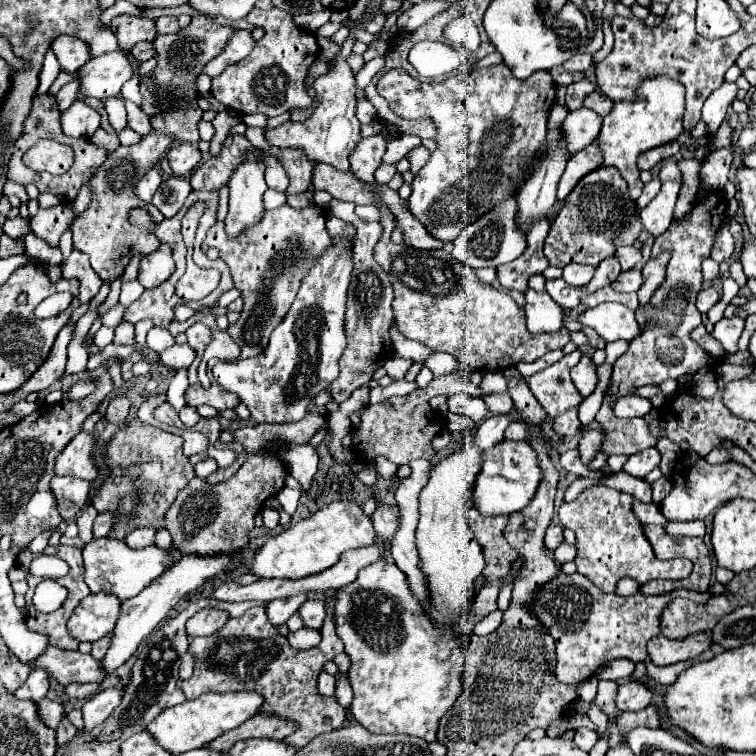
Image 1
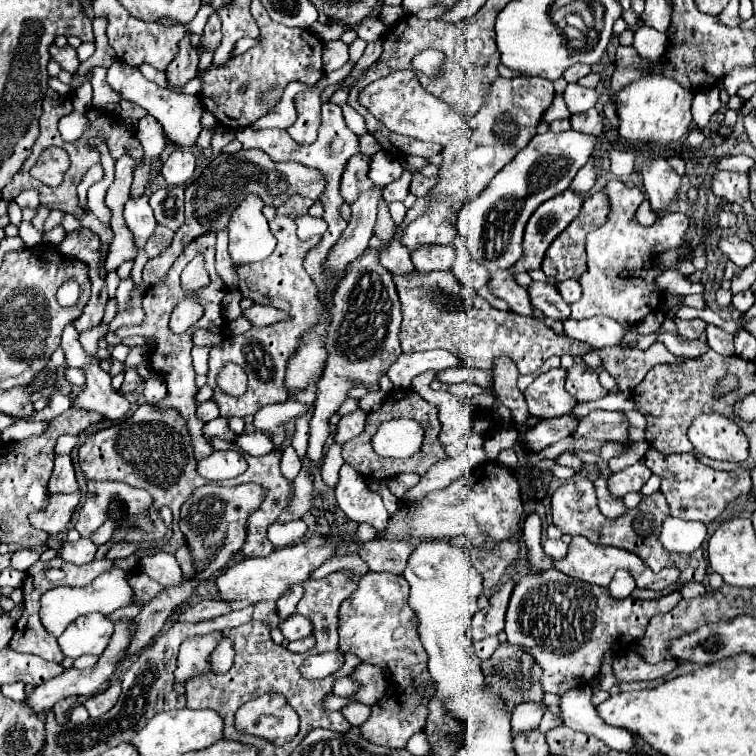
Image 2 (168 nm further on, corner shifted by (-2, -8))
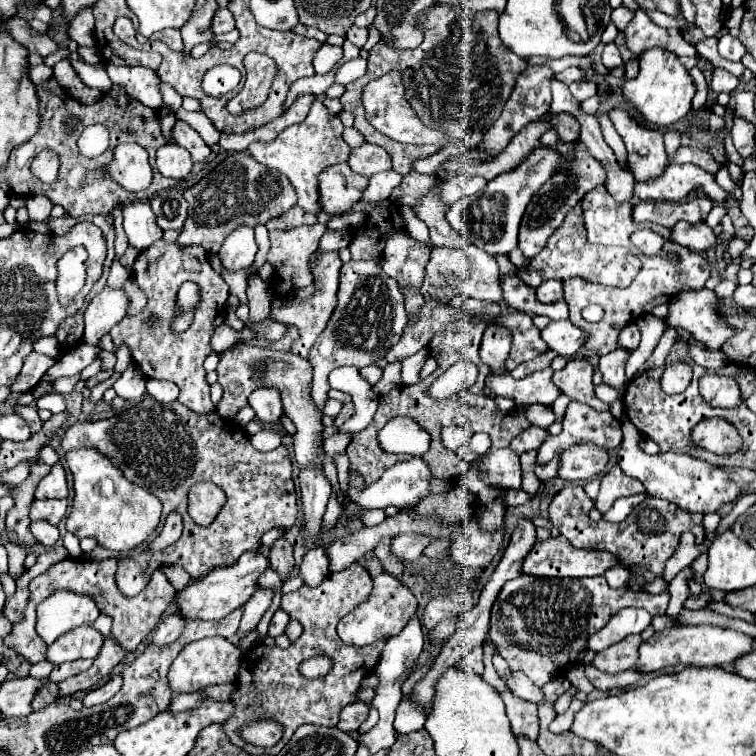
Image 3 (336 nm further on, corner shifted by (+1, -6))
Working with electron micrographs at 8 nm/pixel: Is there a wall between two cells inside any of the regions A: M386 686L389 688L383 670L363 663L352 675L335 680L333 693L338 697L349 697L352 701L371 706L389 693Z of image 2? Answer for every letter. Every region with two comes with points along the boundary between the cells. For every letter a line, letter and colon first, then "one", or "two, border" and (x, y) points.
A: two, border (352, 675), (360, 685), (352, 697)

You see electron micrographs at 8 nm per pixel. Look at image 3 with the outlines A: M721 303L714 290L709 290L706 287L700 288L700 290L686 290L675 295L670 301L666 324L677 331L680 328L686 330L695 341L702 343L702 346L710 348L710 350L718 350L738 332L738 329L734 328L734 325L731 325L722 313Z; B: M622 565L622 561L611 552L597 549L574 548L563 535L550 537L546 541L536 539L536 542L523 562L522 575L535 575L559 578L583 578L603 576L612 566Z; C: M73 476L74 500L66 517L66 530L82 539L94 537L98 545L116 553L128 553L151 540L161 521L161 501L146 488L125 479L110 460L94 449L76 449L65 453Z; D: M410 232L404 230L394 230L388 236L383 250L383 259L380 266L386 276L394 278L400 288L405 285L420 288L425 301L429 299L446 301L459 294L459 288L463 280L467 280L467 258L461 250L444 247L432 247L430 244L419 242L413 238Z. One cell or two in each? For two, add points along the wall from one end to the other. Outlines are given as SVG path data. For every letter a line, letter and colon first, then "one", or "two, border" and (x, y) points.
A: one
B: one
C: one
D: two, border (432, 247), (425, 264), (420, 288)

